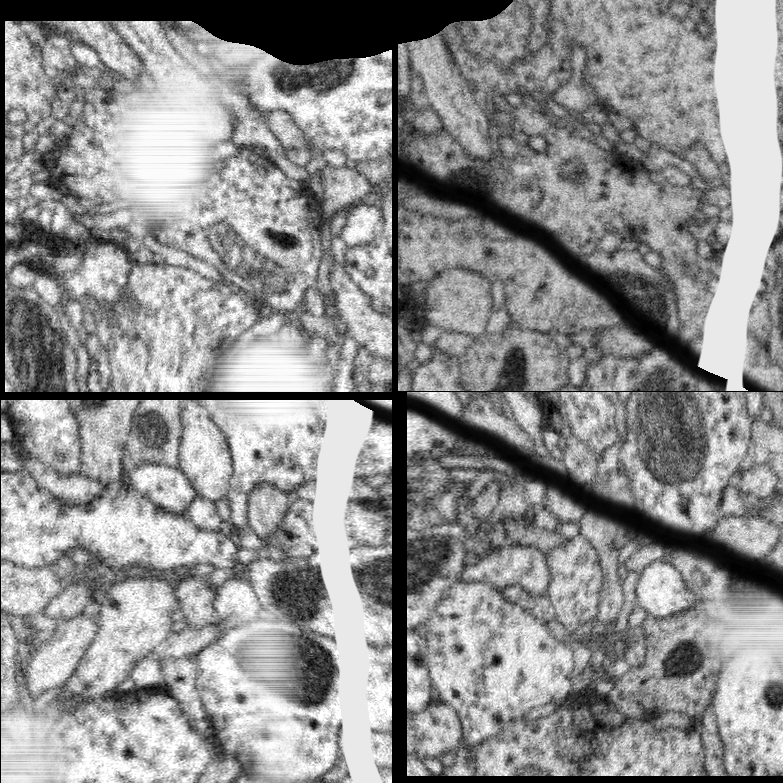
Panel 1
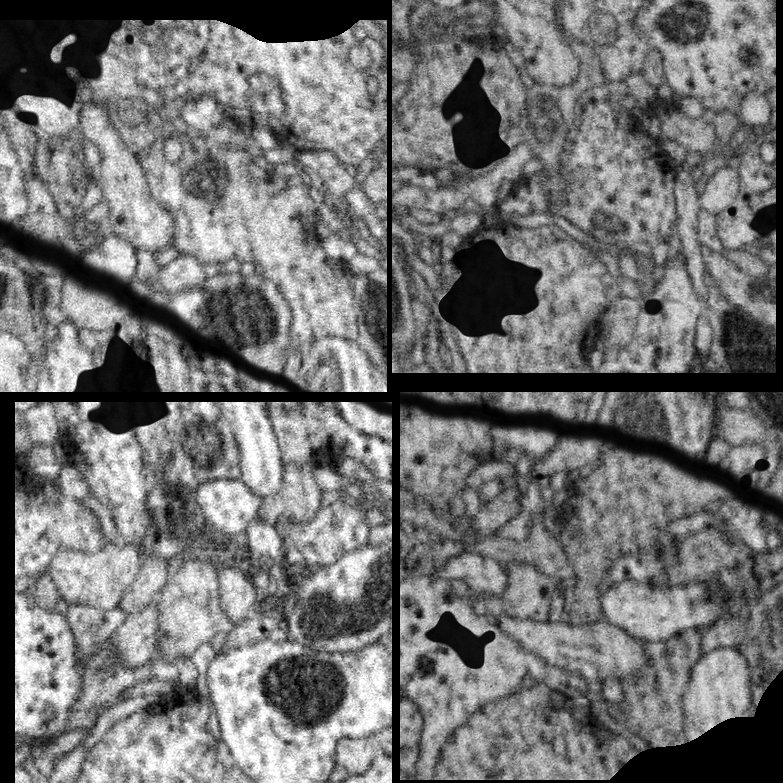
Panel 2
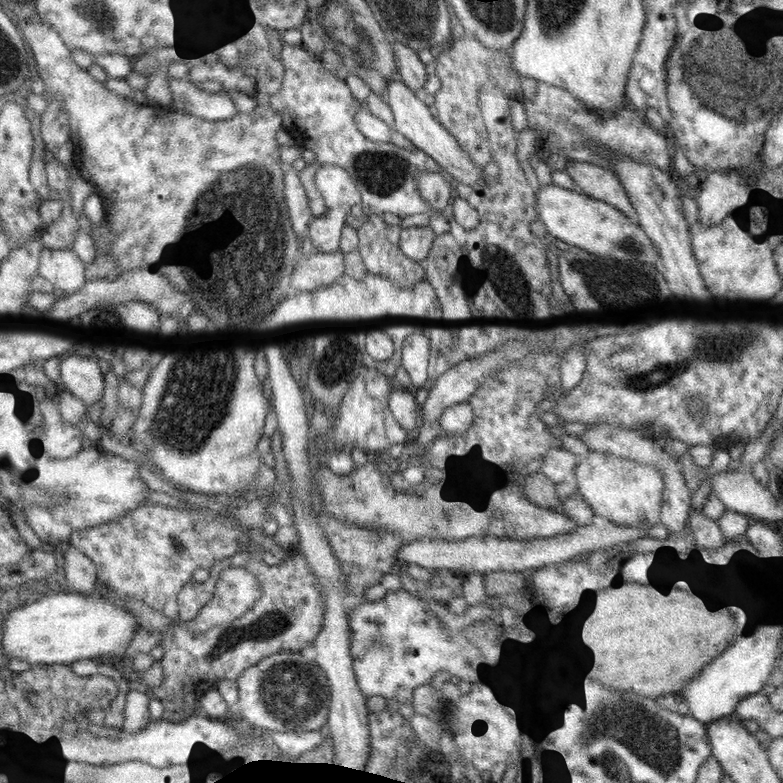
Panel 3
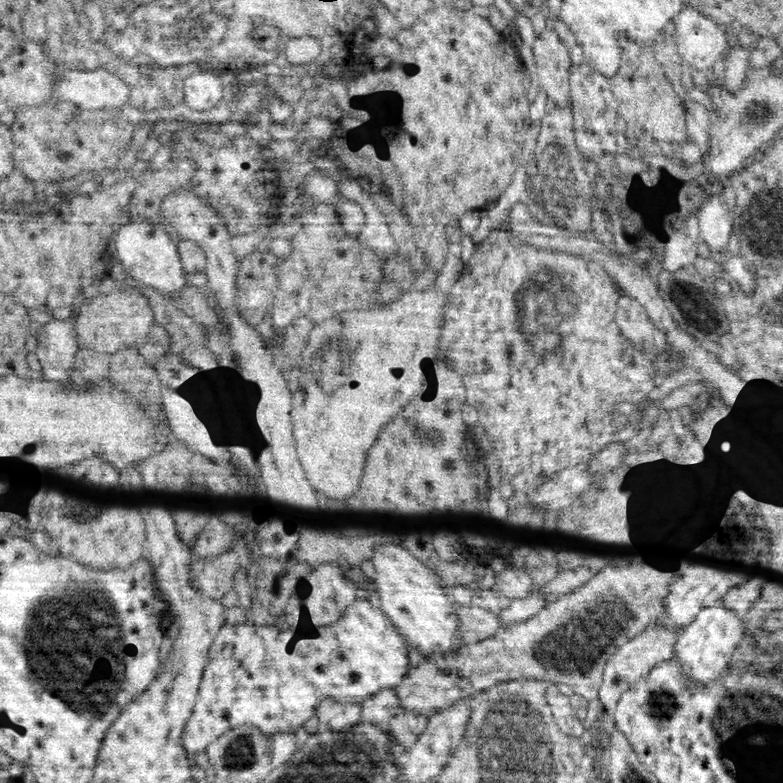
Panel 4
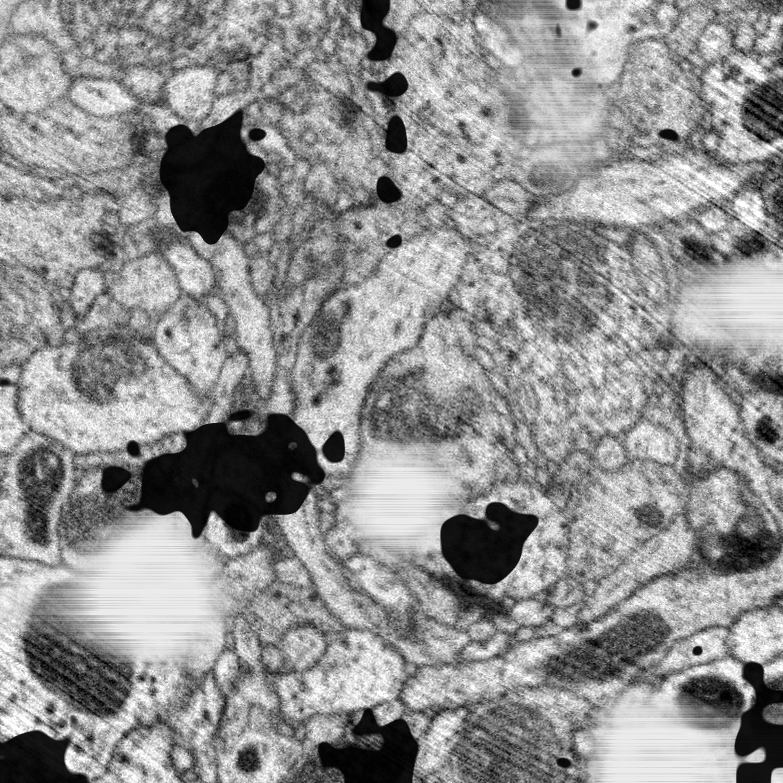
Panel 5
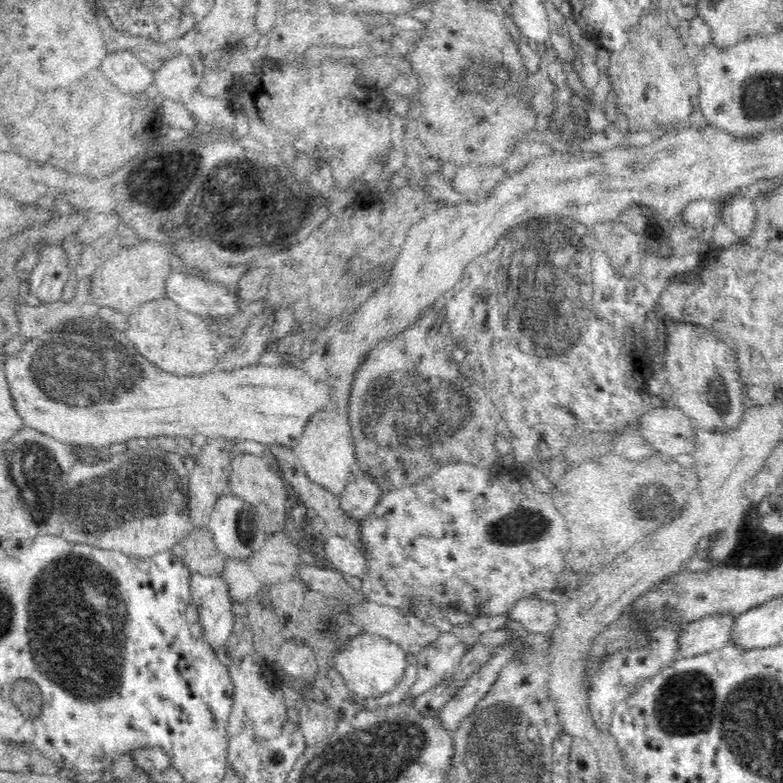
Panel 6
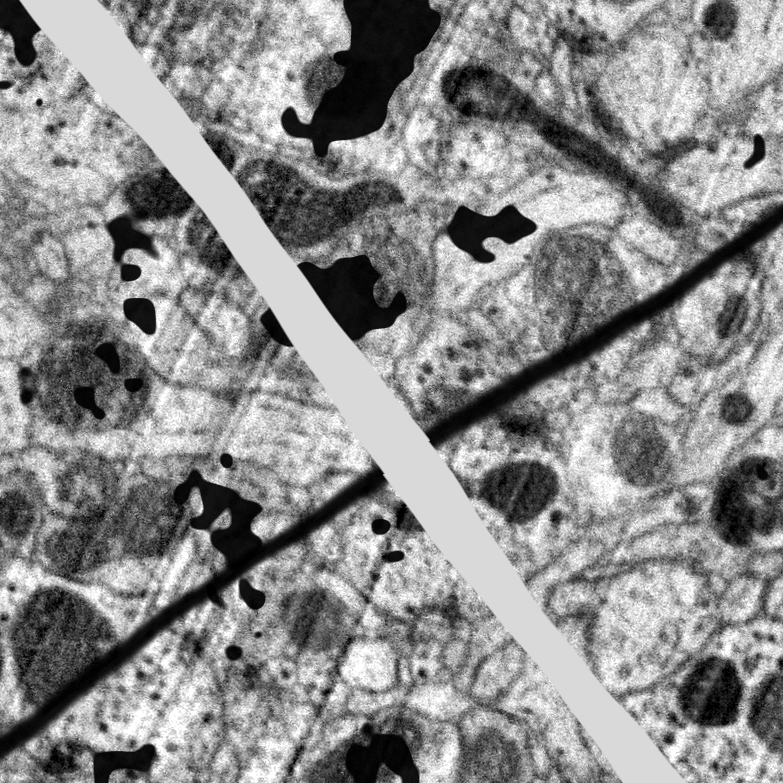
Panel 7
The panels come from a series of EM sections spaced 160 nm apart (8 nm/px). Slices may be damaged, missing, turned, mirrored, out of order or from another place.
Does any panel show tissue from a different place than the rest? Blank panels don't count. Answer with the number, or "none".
3

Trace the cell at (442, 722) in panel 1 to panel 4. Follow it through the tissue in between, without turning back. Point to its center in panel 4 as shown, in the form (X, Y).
(573, 641)

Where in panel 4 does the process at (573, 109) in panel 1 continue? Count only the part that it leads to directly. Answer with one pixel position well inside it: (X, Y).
(202, 92)

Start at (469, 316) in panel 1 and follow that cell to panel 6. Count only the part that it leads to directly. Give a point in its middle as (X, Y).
(135, 275)

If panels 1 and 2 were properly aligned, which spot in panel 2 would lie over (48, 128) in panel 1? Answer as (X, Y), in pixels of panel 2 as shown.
(403, 86)

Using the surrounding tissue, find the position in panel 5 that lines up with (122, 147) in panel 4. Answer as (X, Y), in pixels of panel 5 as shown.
(120, 147)

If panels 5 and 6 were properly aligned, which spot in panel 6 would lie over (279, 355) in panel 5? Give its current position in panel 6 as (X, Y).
(281, 362)

